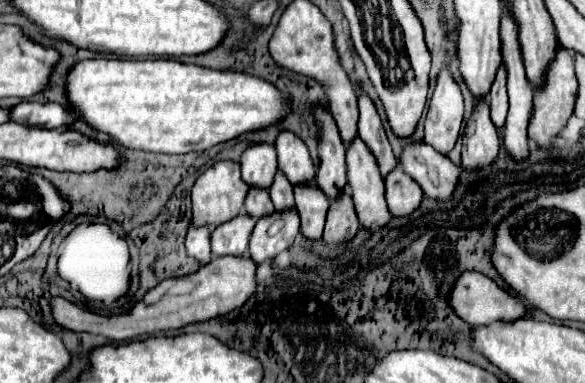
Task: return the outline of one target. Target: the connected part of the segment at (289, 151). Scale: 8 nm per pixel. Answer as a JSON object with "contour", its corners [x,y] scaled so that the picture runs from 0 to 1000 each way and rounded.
{"contour":[[[480,345],[470,371],[470,386],[477,413],[477,444],[501,486],[535,475],[535,418],[515,360],[508,360],[501,345]]]}

